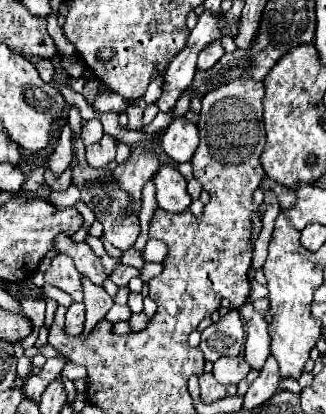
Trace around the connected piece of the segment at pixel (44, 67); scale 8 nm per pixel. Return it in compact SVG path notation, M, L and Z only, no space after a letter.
M27 57L35 67L37 67L37 71L39 71L39 75L41 75L41 79L43 81L51 81L53 79L53 73L55 73L55 67L53 67L53 63L49 61L49 59L33 59L33 57Z

